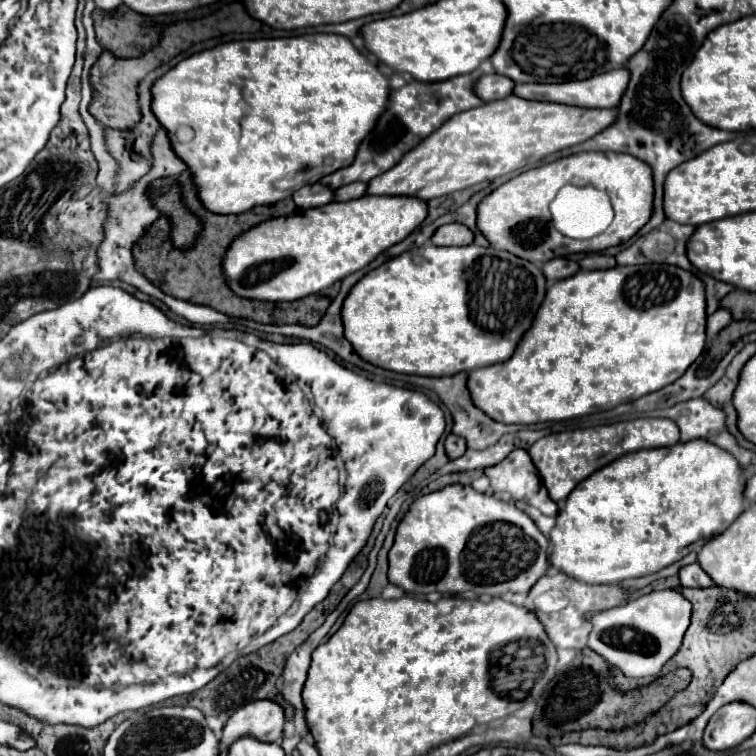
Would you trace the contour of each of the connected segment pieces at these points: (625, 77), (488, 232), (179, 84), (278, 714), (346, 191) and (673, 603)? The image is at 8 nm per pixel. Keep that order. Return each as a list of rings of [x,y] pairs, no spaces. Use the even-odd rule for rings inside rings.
[[[616,68],[604,72],[600,76],[592,76],[580,82],[562,82],[562,84],[516,84],[514,94],[526,100],[542,100],[542,102],[558,102],[568,106],[582,106],[582,108],[614,108],[620,104],[620,96],[624,96],[624,88],[628,86],[630,72],[628,68]]]
[[[582,152],[556,160],[552,164],[526,170],[508,180],[506,184],[502,184],[500,188],[496,188],[478,206],[478,228],[490,240],[490,246],[512,252],[514,256],[520,256],[540,266],[552,258],[580,252],[600,252],[610,246],[620,246],[628,242],[650,220],[652,200],[654,200],[654,180],[652,168],[648,164],[630,154]],[[564,184],[594,186],[610,196],[616,216],[604,234],[590,240],[572,240],[550,228],[548,204],[554,200],[556,192]]]
[[[306,34],[306,36],[296,36],[296,38],[269,38],[257,40],[244,40],[220,44],[212,50],[204,50],[200,54],[194,54],[182,62],[178,62],[170,72],[166,72],[160,80],[156,80],[152,94],[152,110],[160,124],[168,130],[168,136],[172,140],[172,148],[176,154],[188,164],[196,186],[198,186],[198,196],[204,202],[204,206],[210,212],[216,214],[242,214],[254,206],[260,204],[274,204],[278,200],[284,200],[292,196],[298,188],[306,184],[318,182],[322,176],[332,174],[348,164],[352,164],[352,156],[356,156],[356,148],[360,146],[360,140],[368,136],[372,130],[372,124],[376,124],[376,116],[384,110],[384,104],[388,104],[388,92],[390,92],[390,78],[386,78],[380,70],[378,64],[370,62],[364,54],[360,54],[350,38],[340,36],[340,34]],[[188,126],[192,128],[192,138],[188,142],[178,140],[176,128]]]
[[[254,700],[238,708],[224,726],[222,748],[226,750],[234,740],[250,734],[262,742],[276,742],[284,728],[284,708],[274,700]]]
[[[364,182],[348,184],[348,186],[338,188],[338,190],[334,192],[334,200],[344,202],[344,200],[354,200],[354,198],[360,198],[360,196],[364,196],[364,194],[366,194],[366,188],[368,188],[368,184],[364,184]]]
[[[658,590],[658,592],[644,594],[636,600],[630,600],[628,604],[616,606],[606,612],[592,614],[590,622],[594,628],[588,638],[588,648],[592,648],[604,660],[608,660],[610,666],[618,666],[624,672],[624,676],[628,676],[628,678],[656,676],[662,670],[662,666],[678,652],[682,638],[684,638],[684,632],[690,624],[690,610],[692,610],[692,604],[678,590]]]

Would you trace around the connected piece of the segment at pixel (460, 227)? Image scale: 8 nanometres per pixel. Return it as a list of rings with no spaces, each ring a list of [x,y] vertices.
[[[444,224],[432,236],[434,246],[468,246],[474,242],[474,232],[464,224]]]

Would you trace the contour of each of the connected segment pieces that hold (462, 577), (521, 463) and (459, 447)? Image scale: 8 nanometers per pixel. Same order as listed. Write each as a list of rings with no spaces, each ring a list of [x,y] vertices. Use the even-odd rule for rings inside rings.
[[[450,484],[446,488],[440,488],[432,494],[426,494],[422,498],[418,498],[410,510],[406,512],[406,516],[402,518],[402,522],[398,524],[398,530],[396,530],[396,538],[394,538],[394,546],[390,548],[390,570],[388,570],[388,580],[400,588],[404,588],[408,594],[428,594],[428,592],[442,592],[442,594],[464,594],[464,592],[474,592],[476,596],[502,596],[506,592],[528,592],[536,582],[538,578],[542,578],[550,566],[548,562],[548,538],[538,530],[538,526],[534,524],[534,520],[522,512],[520,508],[516,508],[514,504],[510,502],[504,502],[504,500],[498,500],[490,494],[480,494],[476,492],[472,486],[462,486],[462,484]]]
[[[518,448],[516,452],[510,452],[506,460],[486,468],[484,472],[490,478],[490,488],[494,492],[508,492],[514,500],[528,498],[530,504],[536,506],[544,516],[558,514],[558,504],[550,500],[526,450]]]
[[[448,434],[448,438],[446,438],[446,454],[448,454],[448,458],[454,460],[454,458],[462,456],[464,452],[466,452],[466,440],[456,436],[456,434]]]

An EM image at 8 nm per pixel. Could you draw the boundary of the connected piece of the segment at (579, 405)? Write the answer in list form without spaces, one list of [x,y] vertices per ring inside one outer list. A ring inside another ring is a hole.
[[[644,264],[644,266],[614,266],[610,270],[592,270],[592,272],[578,272],[570,278],[564,278],[556,282],[554,286],[548,288],[546,298],[536,314],[536,320],[532,328],[524,334],[524,340],[520,342],[516,354],[494,366],[484,366],[478,368],[470,374],[468,378],[468,390],[472,394],[472,400],[482,412],[486,412],[492,420],[504,422],[504,424],[536,424],[536,422],[558,422],[558,420],[568,420],[576,416],[586,416],[594,412],[604,412],[610,410],[618,404],[626,404],[632,400],[638,400],[650,392],[656,392],[674,380],[678,380],[688,366],[702,354],[706,346],[706,290],[704,282],[694,276],[688,270],[682,270],[680,266],[672,264]]]

